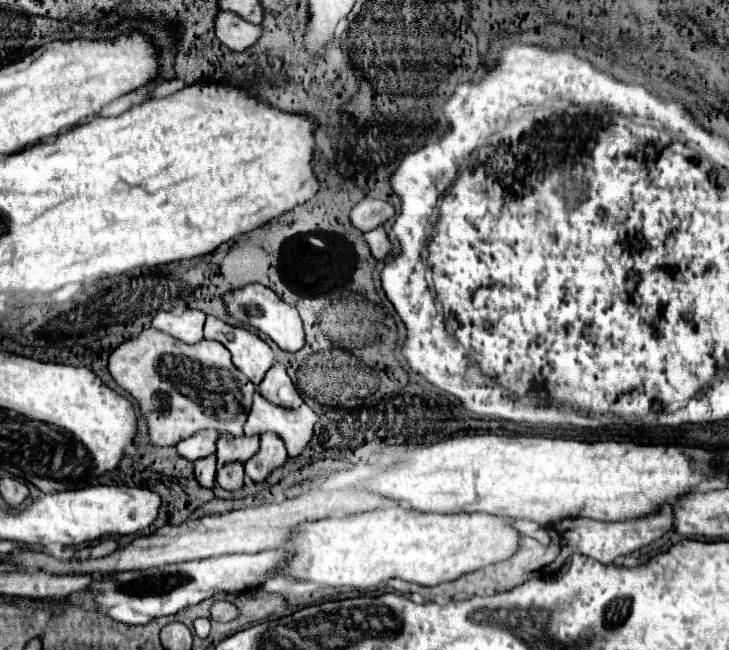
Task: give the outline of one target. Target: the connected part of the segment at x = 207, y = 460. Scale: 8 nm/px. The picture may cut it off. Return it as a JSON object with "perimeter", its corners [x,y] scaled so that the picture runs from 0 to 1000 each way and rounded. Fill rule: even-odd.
{"perimeter":[[[295,698],[267,708],[265,720],[267,720],[267,732],[276,748],[281,748],[281,751],[295,748]]]}

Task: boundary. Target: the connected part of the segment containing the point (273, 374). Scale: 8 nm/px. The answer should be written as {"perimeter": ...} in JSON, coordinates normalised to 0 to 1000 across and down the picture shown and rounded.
{"perimeter":[[[383,557],[369,566],[361,588],[355,591],[355,603],[369,618],[377,618],[377,622],[385,622],[394,628],[407,628],[416,618],[407,597],[399,588],[399,582],[394,578],[394,566]]]}

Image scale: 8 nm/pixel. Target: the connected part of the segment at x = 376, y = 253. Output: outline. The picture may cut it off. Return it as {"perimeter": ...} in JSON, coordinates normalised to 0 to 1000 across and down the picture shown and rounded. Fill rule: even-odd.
{"perimeter":[[[520,348],[520,351],[509,354],[509,357],[501,357],[498,369],[503,372],[503,378],[509,385],[509,394],[514,400],[523,400],[534,388],[534,369],[531,369],[531,360],[528,360],[525,348]]]}

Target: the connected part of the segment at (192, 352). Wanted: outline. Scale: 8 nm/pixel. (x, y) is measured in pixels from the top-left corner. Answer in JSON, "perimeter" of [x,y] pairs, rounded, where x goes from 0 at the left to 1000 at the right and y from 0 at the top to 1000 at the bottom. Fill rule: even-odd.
{"perimeter":[[[202,505],[188,520],[160,532],[150,548],[147,566],[152,582],[188,615],[191,634],[202,643],[204,680],[213,686],[240,686],[278,658],[311,662],[322,671],[333,665],[350,594],[320,563],[317,545],[303,526],[254,529]]]}

